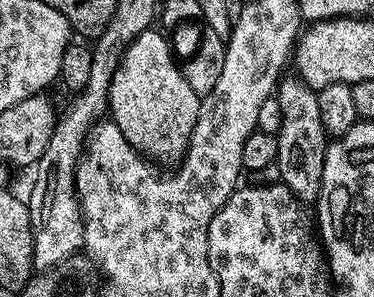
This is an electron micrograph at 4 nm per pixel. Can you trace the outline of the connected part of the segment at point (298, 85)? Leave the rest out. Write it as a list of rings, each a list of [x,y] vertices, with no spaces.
[[[294,73],[293,75],[285,74],[281,78],[274,97],[282,112],[282,125],[279,127],[278,134],[275,135],[278,141],[275,162],[279,173],[277,176],[304,201],[314,201],[319,198],[322,165],[328,144],[328,135],[322,125],[317,97],[318,93],[308,86],[302,77]]]

